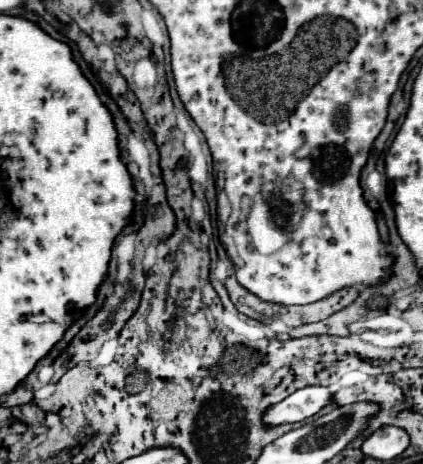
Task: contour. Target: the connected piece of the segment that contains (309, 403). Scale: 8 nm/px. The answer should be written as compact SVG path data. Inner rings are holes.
M305 386L285 400L271 404L263 416L261 422L265 428L275 428L281 424L295 424L303 422L311 416L315 416L323 406L331 402L331 394L323 386Z

